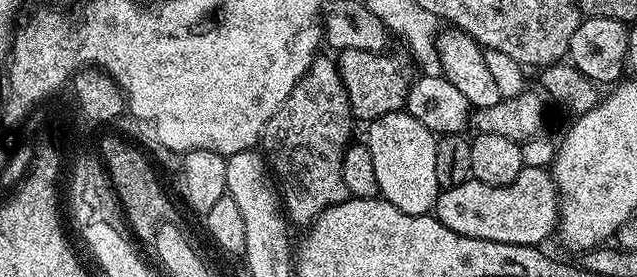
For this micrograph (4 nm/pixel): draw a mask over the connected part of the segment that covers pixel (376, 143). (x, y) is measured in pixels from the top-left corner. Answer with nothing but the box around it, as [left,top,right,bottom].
[365,109,441,215]

